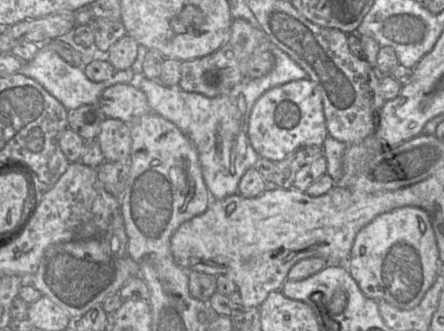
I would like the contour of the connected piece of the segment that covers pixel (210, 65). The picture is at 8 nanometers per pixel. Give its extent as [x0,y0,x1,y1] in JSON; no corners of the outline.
[178,18,267,97]

